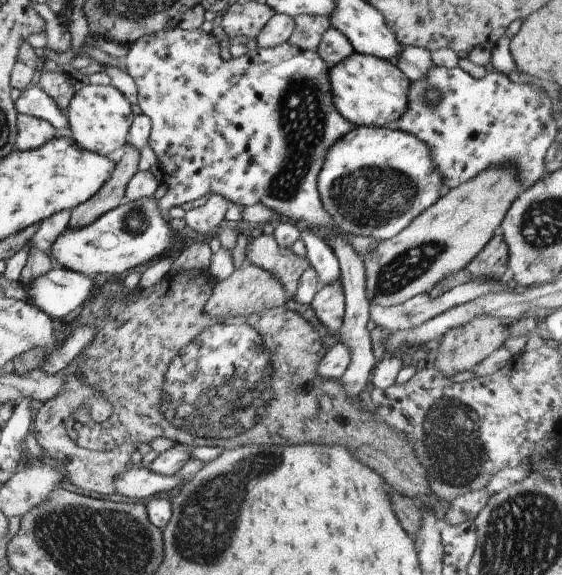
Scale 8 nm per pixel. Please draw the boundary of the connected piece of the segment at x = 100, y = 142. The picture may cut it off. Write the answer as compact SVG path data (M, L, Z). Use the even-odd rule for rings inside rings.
M79 85L67 109L68 128L72 140L82 149L108 157L127 143L127 135L135 115L131 103L121 91L110 86Z

